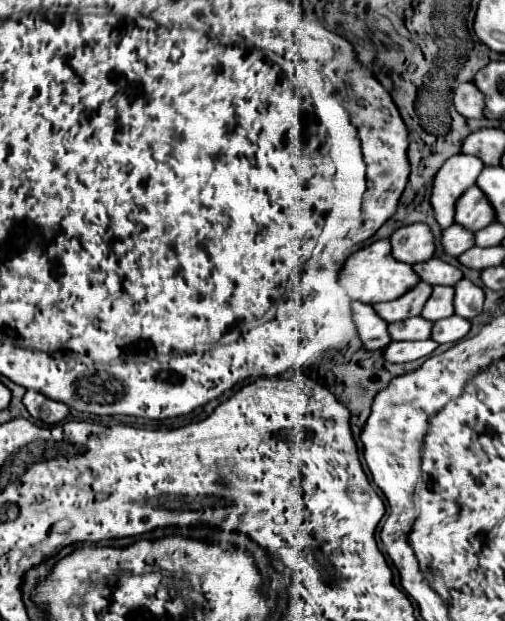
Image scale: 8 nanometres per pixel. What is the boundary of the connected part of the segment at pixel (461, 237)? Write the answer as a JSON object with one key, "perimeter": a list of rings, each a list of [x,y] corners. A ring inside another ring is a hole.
{"perimeter":[[[452,224],[442,232],[442,248],[448,256],[460,256],[462,252],[474,246],[474,234],[462,228],[460,224]]]}

